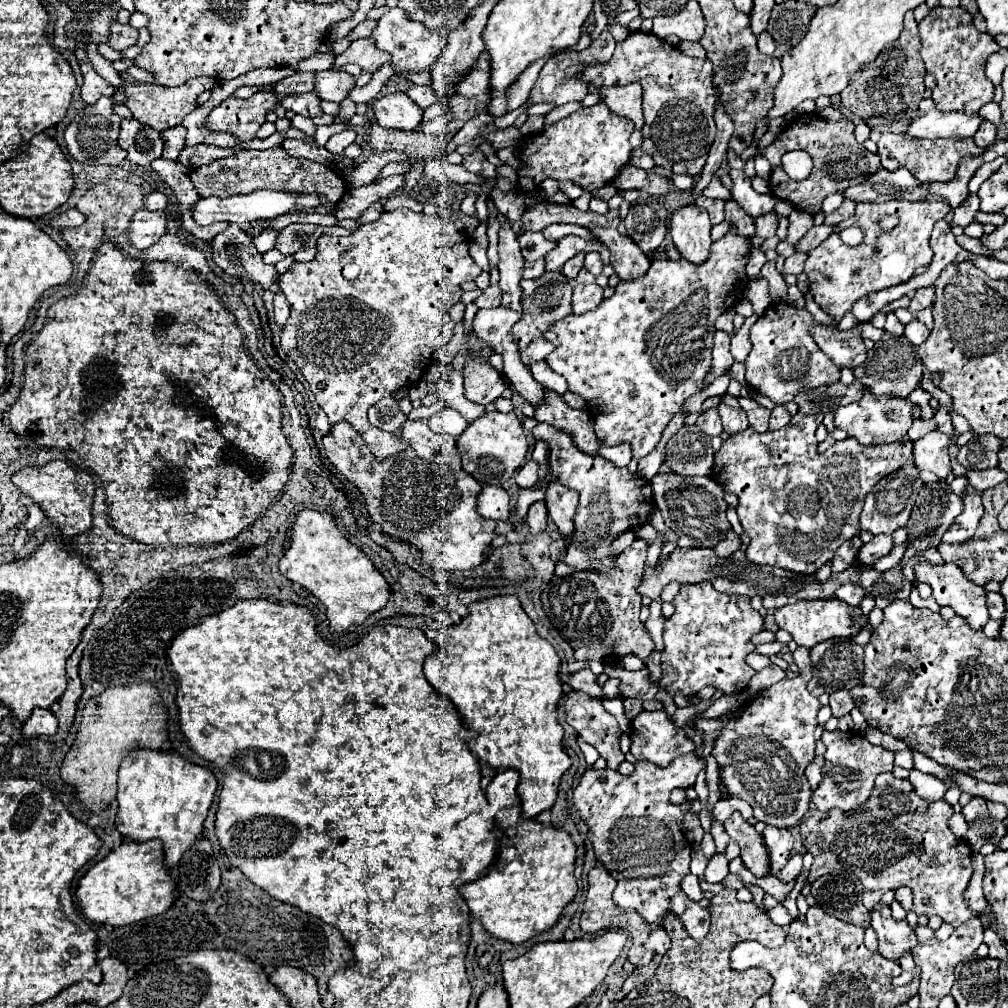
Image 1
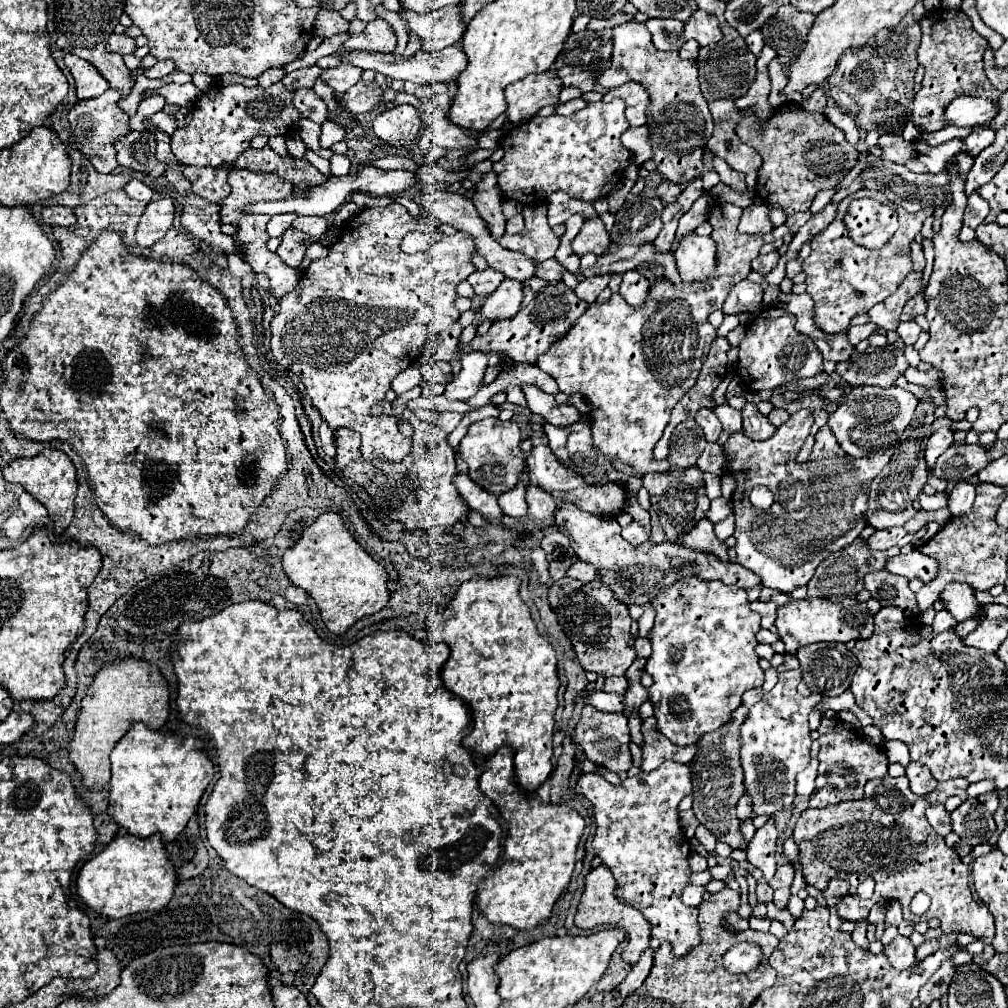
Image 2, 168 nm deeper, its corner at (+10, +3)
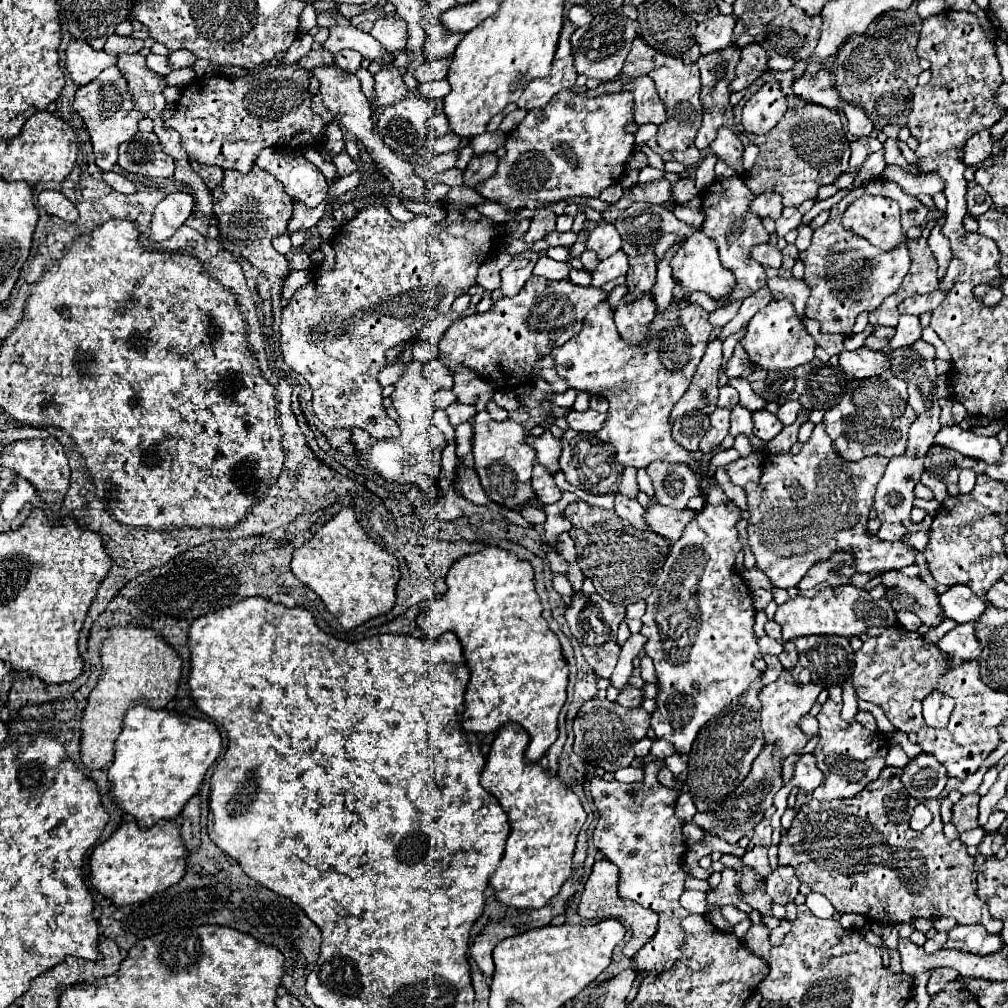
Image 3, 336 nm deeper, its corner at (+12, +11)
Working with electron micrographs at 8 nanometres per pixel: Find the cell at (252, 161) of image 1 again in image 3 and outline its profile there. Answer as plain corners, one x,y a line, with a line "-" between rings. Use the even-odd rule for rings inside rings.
192,161
192,169
204,179
206,187
212,191
216,185
220,185
222,181
222,169
216,165
202,165
198,161

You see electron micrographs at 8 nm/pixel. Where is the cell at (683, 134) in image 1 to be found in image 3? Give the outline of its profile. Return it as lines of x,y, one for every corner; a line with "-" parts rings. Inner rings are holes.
636,37
636,43
632,45
632,51
628,53
628,59
622,69
628,77
638,77
638,75
648,75
656,83
656,91
664,105
668,107
668,121
666,125
660,125
658,129
658,145
674,155
674,161
684,163
688,167
696,167
700,163
700,151
694,147
694,137
696,131
700,129
702,123
702,105
700,105
700,73
698,65
686,65
678,57
662,55
654,49
648,49
640,37

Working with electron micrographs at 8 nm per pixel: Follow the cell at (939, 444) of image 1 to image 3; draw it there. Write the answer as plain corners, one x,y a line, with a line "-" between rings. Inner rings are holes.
958,425
954,427
942,427
942,431
934,439
936,445
960,451
966,457
984,461
988,465
1000,463
1002,459
1002,445
996,437
982,437
972,431
964,431

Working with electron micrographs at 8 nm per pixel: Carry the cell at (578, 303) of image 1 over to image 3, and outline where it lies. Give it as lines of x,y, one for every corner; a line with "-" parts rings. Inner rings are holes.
616,251
612,257
600,261
600,265
592,271
592,287
602,287
604,283
626,275
628,265
628,255
624,251

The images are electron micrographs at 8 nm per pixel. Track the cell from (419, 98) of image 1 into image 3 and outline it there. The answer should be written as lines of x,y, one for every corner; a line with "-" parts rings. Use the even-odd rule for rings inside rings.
432,59
424,61
420,67
414,71
414,78
421,84
432,81
432,79
446,79
450,67
450,59

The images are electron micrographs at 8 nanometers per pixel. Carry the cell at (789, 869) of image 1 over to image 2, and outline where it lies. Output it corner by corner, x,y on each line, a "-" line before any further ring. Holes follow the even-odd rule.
784,863
778,867
776,875
770,881
770,887
774,889
774,905
778,909
786,909
788,897
790,897
790,885
794,879
794,865
792,863

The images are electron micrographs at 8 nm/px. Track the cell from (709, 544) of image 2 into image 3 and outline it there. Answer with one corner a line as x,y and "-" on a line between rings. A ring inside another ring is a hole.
650,503
644,513
646,525
670,543
676,543
682,537
682,531
692,517
696,517
696,511
692,509
670,509
658,503

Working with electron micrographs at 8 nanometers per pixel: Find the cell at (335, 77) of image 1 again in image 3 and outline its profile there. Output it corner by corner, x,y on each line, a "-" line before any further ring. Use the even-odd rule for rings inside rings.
340,51
336,53
336,59
334,63
340,67
340,69
346,69
350,73
356,73
360,63
362,63
362,55
356,53
356,51

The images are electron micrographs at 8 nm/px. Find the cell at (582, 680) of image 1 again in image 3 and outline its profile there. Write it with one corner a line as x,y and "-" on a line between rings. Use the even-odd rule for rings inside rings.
632,685
622,689
620,697
616,699
616,703
624,705
624,707
640,707
642,701
644,701
644,691
638,687
632,687

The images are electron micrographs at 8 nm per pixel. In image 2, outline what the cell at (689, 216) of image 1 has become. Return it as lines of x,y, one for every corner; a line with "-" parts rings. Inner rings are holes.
696,233
684,235
674,251
682,281
702,281
714,275
714,255
716,243
710,237
700,237

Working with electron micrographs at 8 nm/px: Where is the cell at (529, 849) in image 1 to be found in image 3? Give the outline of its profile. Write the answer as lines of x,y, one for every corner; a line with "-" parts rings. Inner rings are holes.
518,723
502,725
498,731
498,737
492,743
486,767
480,777
482,787
488,789
488,793
492,793
500,801
502,809
506,811
506,815
510,819
510,827
512,827
510,837
506,841
506,853
504,853
490,885
494,887
496,897
504,905
516,907
516,909
540,909
560,891
562,883
570,877
576,835
586,821
586,813
582,809
578,795
574,791
570,791
560,777
556,777
556,775
552,777
548,773
548,769
540,767
540,763
526,761
524,751
528,747
528,741
530,741
528,733

